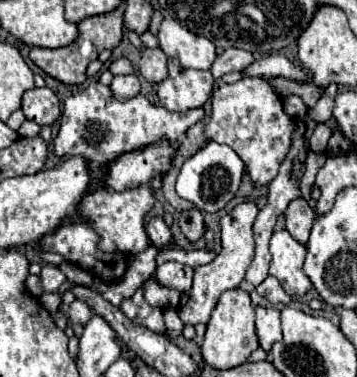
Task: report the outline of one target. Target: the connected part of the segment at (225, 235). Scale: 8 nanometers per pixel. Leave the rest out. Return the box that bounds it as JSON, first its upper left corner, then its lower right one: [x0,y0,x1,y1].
[177,201,259,325]

